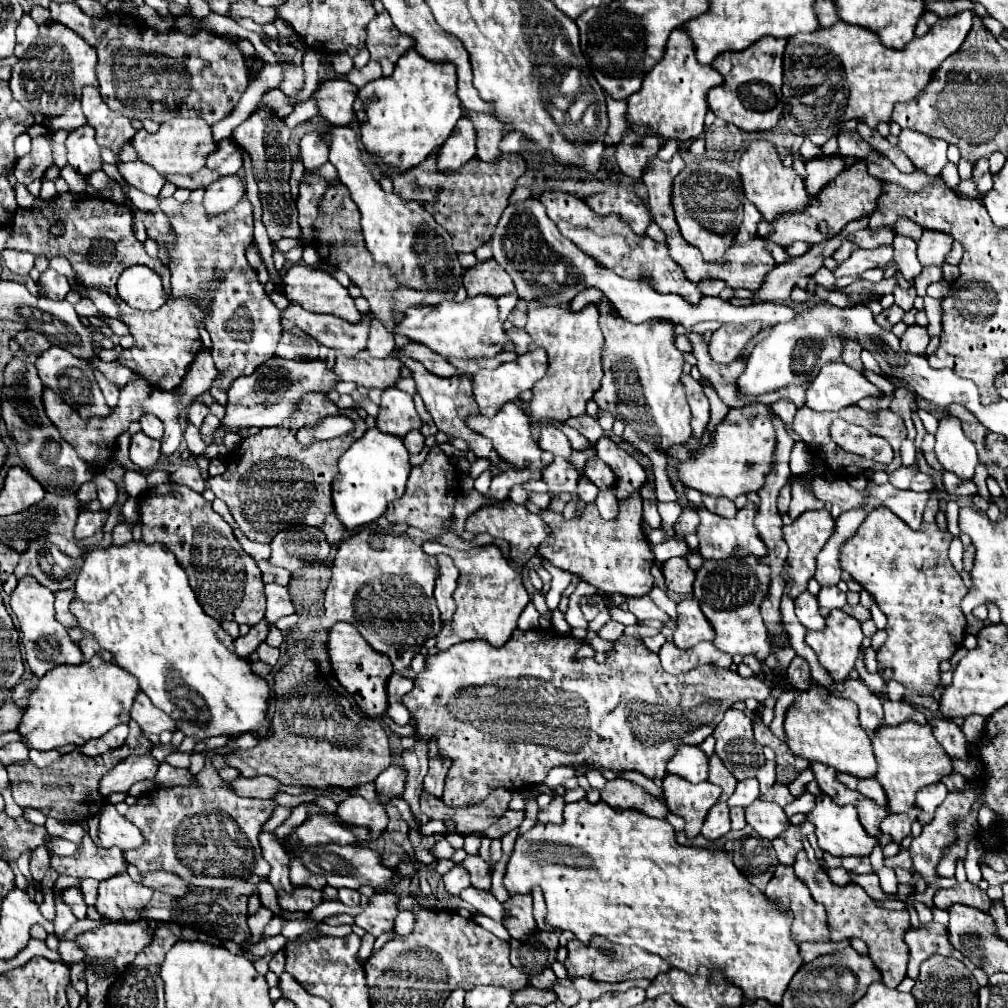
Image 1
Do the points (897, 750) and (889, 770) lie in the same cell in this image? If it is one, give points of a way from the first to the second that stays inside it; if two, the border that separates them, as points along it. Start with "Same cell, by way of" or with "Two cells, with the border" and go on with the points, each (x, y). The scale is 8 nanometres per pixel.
Same cell, by way of (897, 760)

